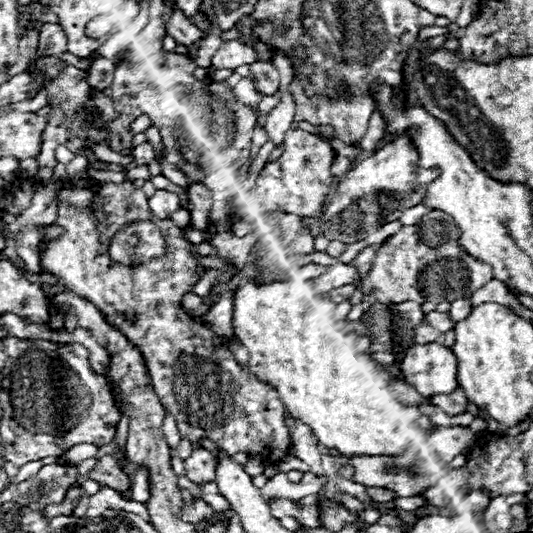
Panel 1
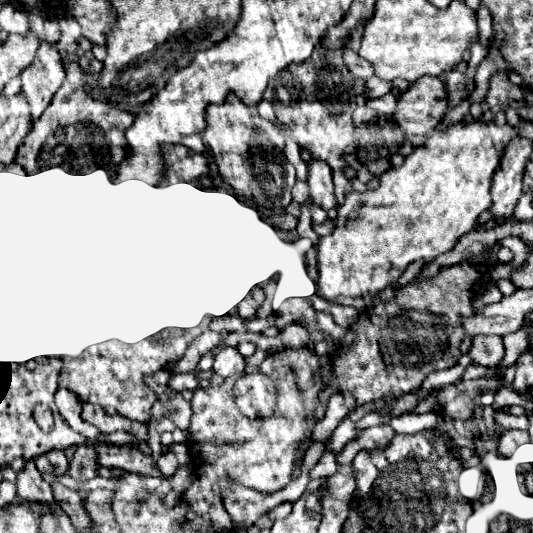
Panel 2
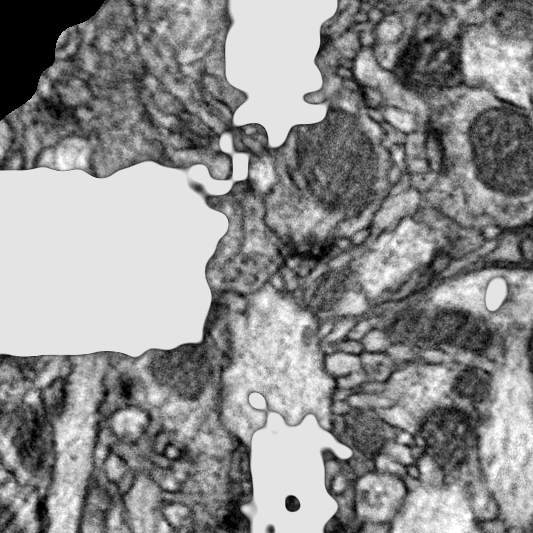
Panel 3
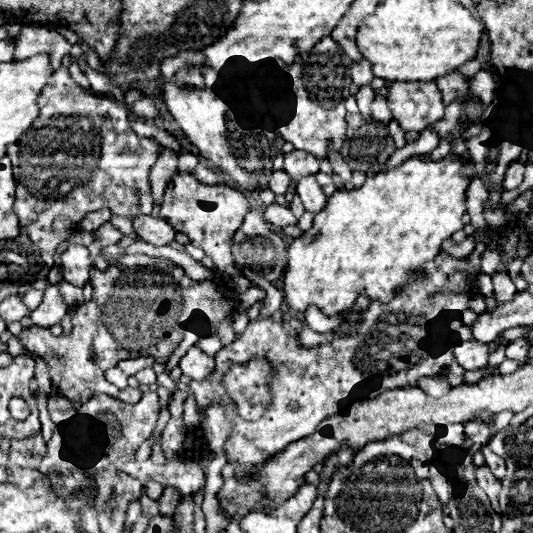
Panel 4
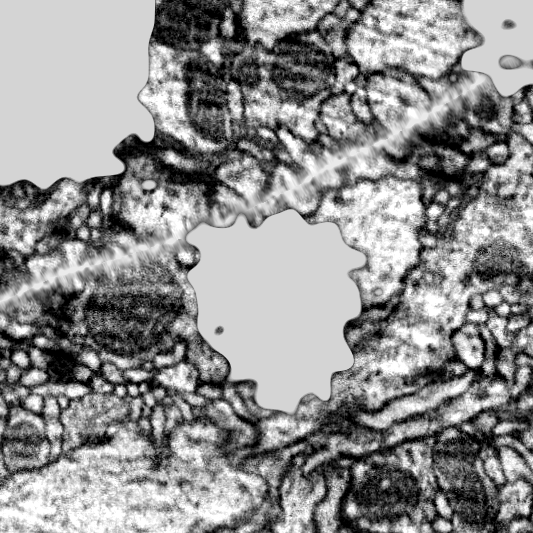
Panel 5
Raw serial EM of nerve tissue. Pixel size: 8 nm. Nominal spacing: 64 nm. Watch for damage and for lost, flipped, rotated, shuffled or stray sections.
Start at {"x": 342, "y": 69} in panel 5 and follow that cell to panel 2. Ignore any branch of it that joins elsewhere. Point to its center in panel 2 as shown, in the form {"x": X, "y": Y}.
{"x": 358, "y": 66}

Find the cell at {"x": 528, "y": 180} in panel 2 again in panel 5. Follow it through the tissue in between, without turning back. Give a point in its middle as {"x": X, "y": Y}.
{"x": 498, "y": 152}

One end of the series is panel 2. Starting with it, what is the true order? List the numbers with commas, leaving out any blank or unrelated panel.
2, 1, 4, 3, 5

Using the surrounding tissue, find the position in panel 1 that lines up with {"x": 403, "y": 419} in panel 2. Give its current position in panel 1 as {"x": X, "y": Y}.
{"x": 122, "y": 385}

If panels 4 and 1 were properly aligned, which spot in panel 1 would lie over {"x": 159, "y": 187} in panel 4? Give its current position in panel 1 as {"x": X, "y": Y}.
{"x": 323, "y": 128}

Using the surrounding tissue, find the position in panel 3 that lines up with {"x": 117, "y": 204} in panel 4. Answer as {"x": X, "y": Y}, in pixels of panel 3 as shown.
{"x": 438, "y": 180}

